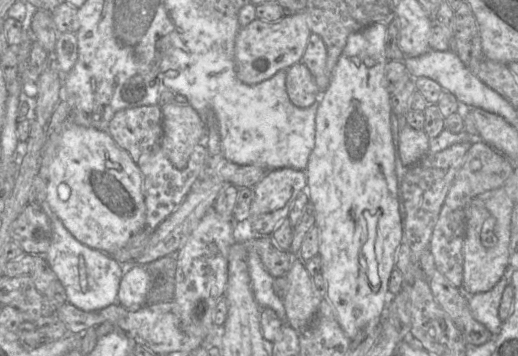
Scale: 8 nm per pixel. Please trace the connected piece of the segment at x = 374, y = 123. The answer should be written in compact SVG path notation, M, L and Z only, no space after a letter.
M372 23L348 36L319 104L315 119L315 145L305 169L306 191L315 208L319 229L321 274L327 283L326 298L345 334L353 340L371 320L381 316L392 295L389 280L402 243L402 221L397 197L390 96L384 85L387 26Z

